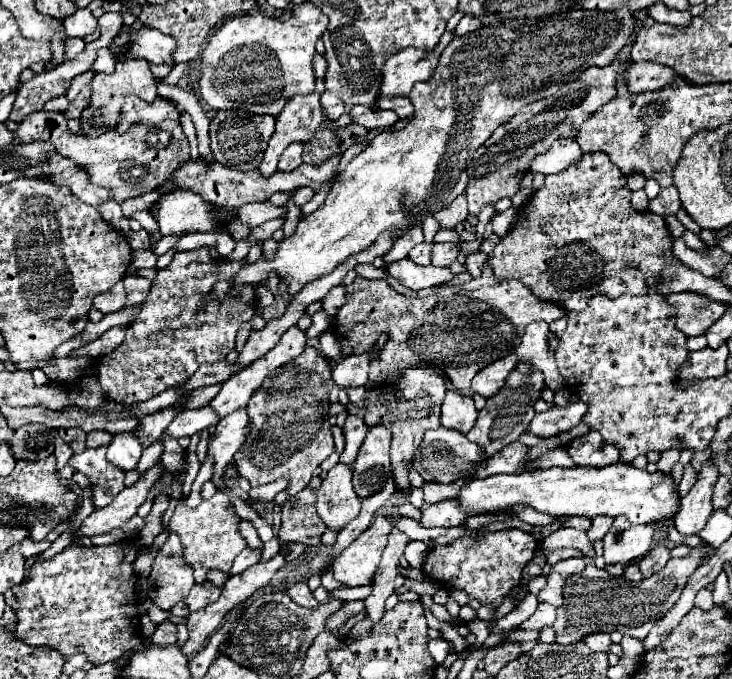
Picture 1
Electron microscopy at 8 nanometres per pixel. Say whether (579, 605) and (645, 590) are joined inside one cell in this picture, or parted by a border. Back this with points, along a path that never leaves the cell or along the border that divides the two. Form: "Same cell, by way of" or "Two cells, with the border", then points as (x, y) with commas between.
Same cell, by way of (614, 604)

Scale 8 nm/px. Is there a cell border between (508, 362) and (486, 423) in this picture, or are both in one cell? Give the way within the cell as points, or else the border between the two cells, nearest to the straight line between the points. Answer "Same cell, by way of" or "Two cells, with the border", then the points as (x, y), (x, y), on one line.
Two cells, with the border (488, 400), (499, 393), (510, 373), (515, 371)

